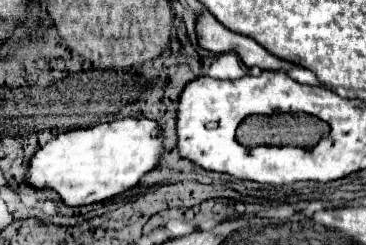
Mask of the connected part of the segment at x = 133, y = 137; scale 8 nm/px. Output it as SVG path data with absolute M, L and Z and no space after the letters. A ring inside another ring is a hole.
M144 116L122 118L92 128L74 128L44 144L30 160L26 180L34 188L52 188L68 206L84 206L114 198L152 172L164 154L160 126Z

